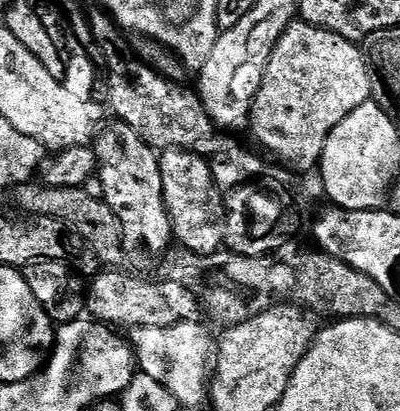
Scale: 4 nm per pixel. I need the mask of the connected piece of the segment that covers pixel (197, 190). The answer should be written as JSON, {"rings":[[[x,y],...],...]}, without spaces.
{"rings":[[[166,149],[159,154],[162,171],[162,191],[166,211],[172,220],[172,235],[179,248],[189,249],[208,257],[219,253],[224,244],[225,198],[212,178],[212,166],[198,153],[185,149]]]}

